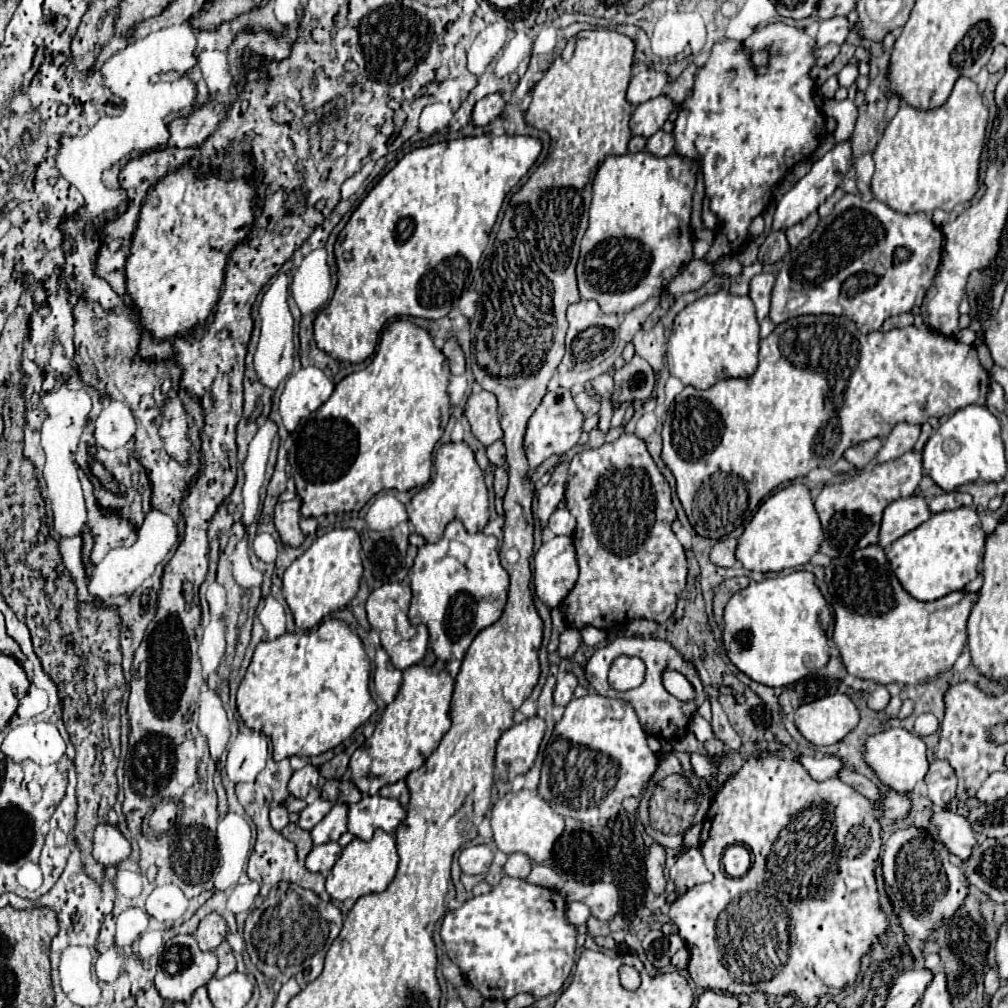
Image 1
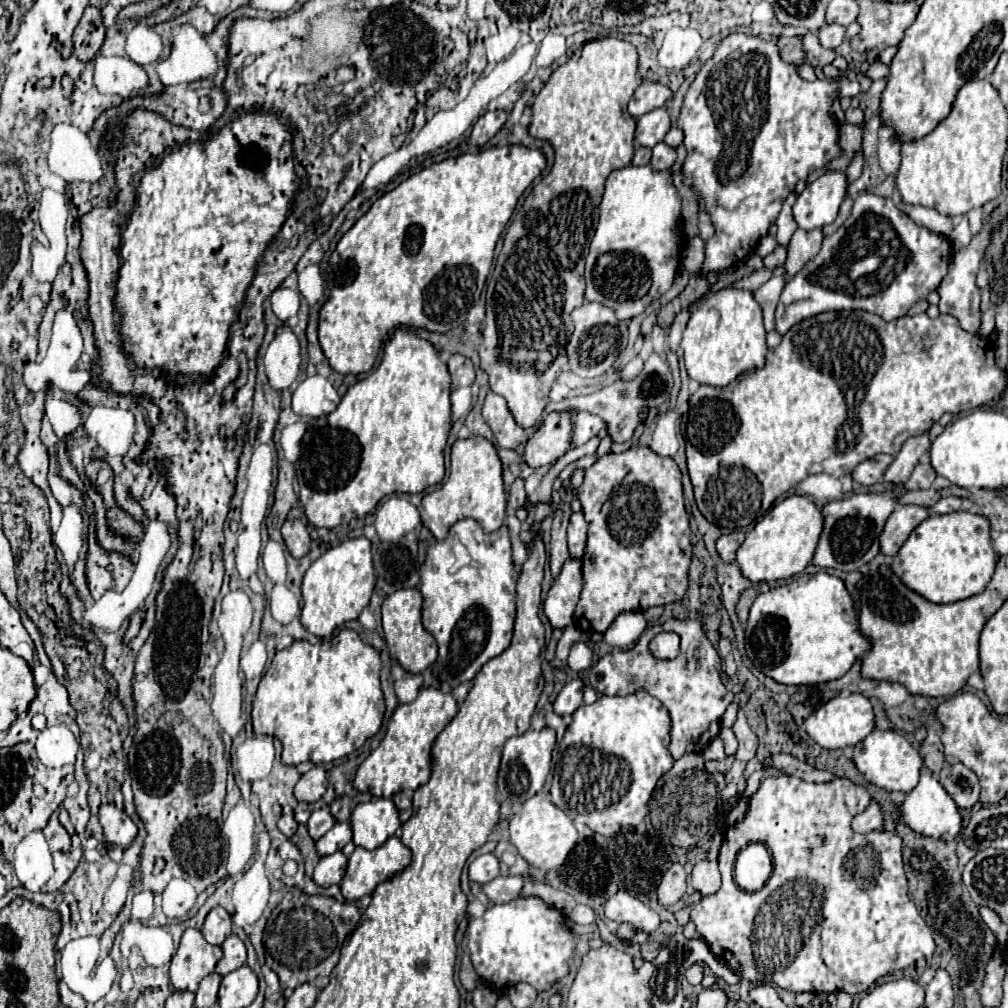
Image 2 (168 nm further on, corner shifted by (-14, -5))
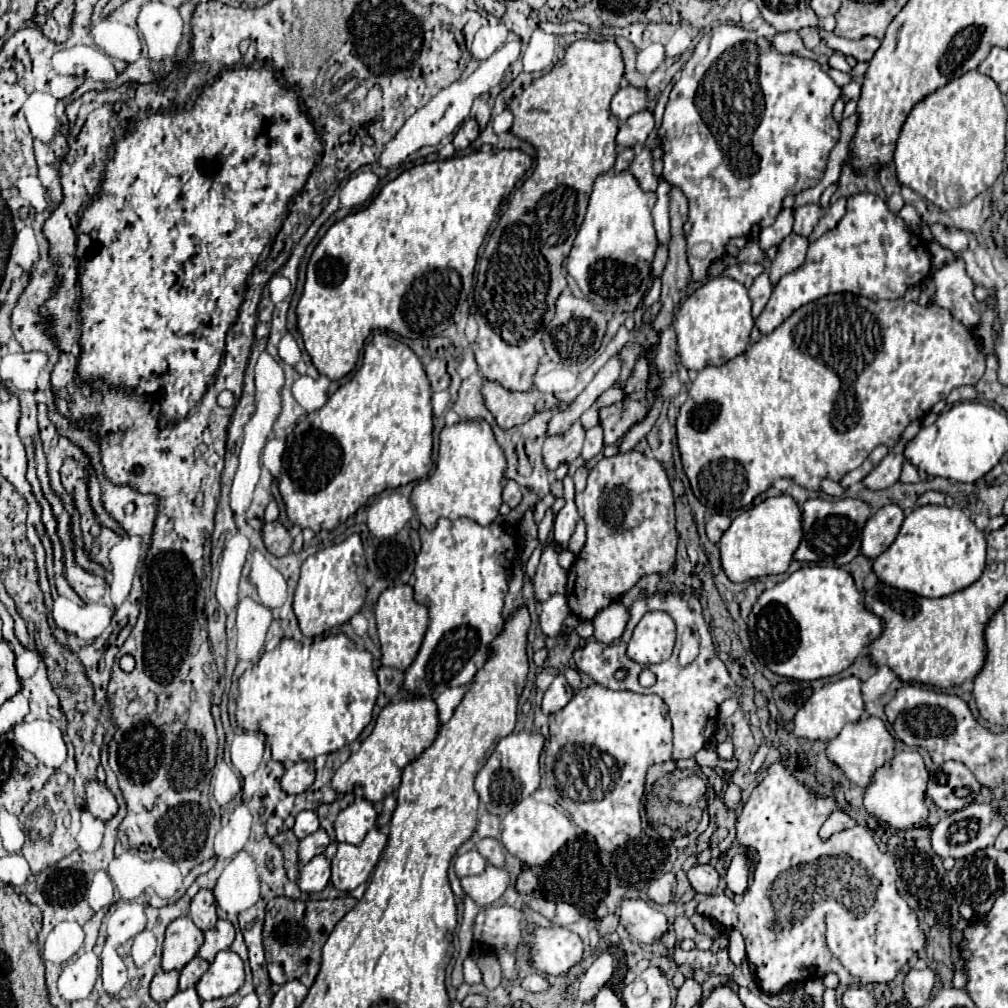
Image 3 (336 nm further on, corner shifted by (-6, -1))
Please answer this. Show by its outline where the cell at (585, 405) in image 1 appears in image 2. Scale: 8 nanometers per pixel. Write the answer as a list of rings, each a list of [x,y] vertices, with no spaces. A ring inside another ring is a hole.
[[[576,414],[574,424],[572,424],[572,438],[570,438],[570,448],[582,446],[586,444],[590,438],[594,438],[598,434],[598,430],[602,428],[604,422],[600,422],[600,418],[596,418],[594,414]]]

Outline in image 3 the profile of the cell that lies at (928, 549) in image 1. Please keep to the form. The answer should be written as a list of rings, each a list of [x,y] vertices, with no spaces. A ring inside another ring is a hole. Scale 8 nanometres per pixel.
[[[920,506],[912,510],[894,544],[874,560],[880,582],[914,592],[924,598],[942,598],[974,584],[986,564],[986,536],[960,508]]]

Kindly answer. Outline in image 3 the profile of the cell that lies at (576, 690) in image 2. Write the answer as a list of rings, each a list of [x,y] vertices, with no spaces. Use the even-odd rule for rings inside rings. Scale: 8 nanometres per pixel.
[[[558,674],[554,678],[554,682],[550,684],[550,688],[544,692],[544,700],[542,700],[542,712],[544,714],[554,714],[558,710],[562,710],[570,698],[574,696],[574,690],[570,688],[570,684],[566,682],[564,674]]]

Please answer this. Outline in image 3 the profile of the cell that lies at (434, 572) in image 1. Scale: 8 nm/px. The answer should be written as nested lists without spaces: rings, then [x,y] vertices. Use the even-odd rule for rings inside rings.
[[[440,518],[434,530],[426,530],[422,526],[420,538],[422,550],[414,566],[414,600],[428,608],[430,624],[416,660],[406,670],[404,690],[418,696],[438,696],[452,686],[466,686],[484,666],[490,644],[504,626],[502,608],[504,596],[508,592],[508,572],[511,569],[510,564],[515,560],[511,558],[519,555],[519,548],[514,536],[506,534],[500,524],[492,522],[490,526],[480,526],[470,518],[458,518],[454,522],[448,518]]]

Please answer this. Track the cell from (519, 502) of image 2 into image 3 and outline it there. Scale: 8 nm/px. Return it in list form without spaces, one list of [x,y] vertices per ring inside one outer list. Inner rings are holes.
[[[508,480],[506,482],[506,486],[504,486],[504,492],[502,492],[502,500],[510,506],[510,508],[516,508],[518,504],[520,504],[520,500],[522,500],[522,486],[518,484],[518,482],[514,482],[514,480]]]

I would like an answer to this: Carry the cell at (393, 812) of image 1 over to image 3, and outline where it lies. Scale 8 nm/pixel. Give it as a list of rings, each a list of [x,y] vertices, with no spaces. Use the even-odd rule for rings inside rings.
[[[356,798],[352,804],[348,804],[336,818],[336,840],[348,842],[348,844],[360,844],[368,830],[376,826],[378,812],[372,802],[366,798]]]

